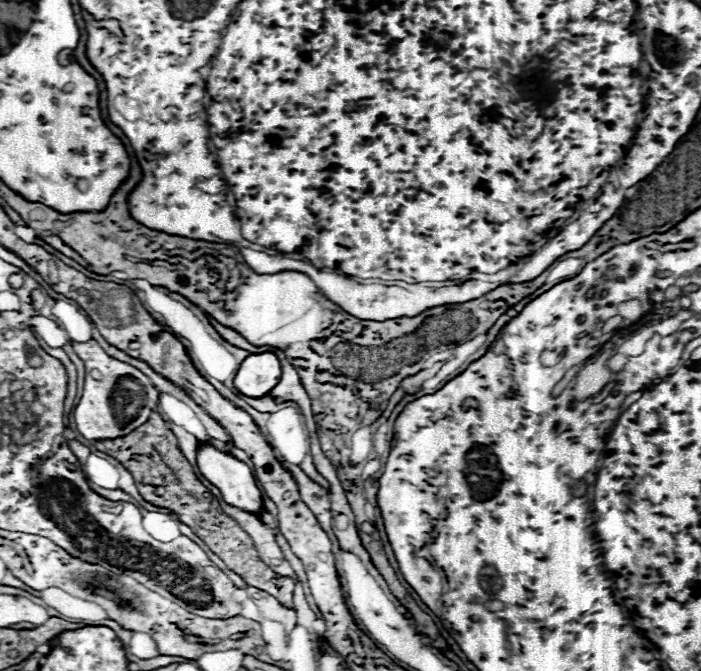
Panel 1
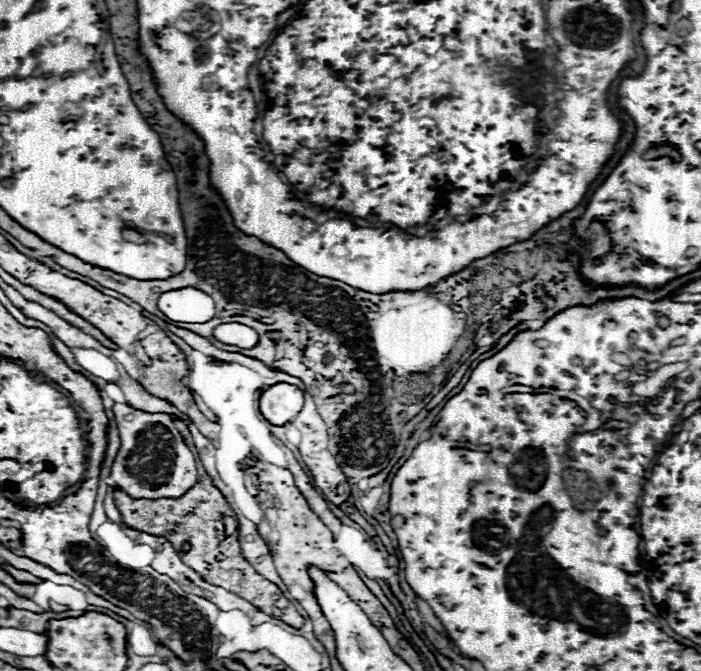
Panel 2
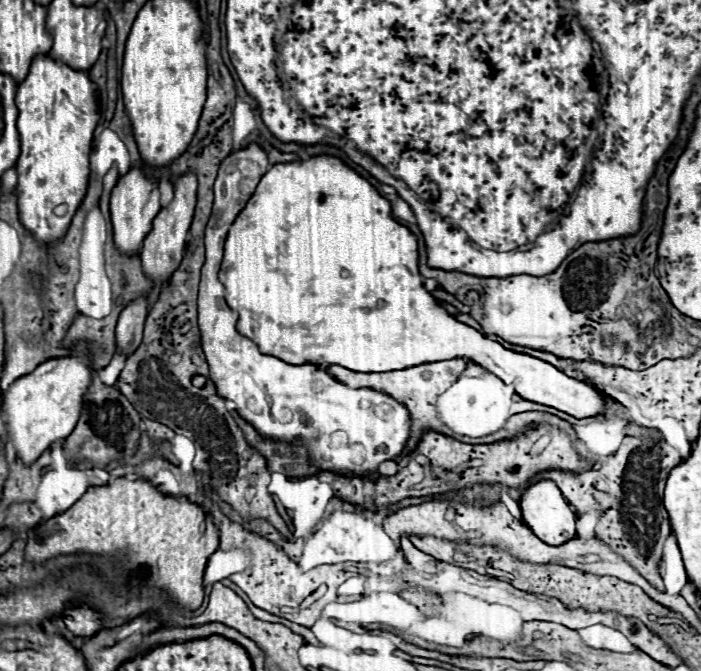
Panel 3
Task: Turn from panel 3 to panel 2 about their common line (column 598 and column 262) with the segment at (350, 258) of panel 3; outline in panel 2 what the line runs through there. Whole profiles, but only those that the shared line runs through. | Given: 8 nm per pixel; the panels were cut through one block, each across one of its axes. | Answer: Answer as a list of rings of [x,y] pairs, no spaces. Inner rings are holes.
[[[286,382],[270,386],[260,396],[260,412],[274,426],[288,424],[302,410],[302,406],[304,392]]]

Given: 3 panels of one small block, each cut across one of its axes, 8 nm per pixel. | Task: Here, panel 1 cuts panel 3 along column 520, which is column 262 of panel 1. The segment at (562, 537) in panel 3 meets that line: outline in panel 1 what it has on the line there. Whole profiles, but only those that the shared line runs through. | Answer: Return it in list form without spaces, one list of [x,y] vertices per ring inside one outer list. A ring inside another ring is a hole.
[[[200,444],[198,468],[202,476],[222,492],[226,504],[260,516],[264,500],[250,466],[208,444]]]

